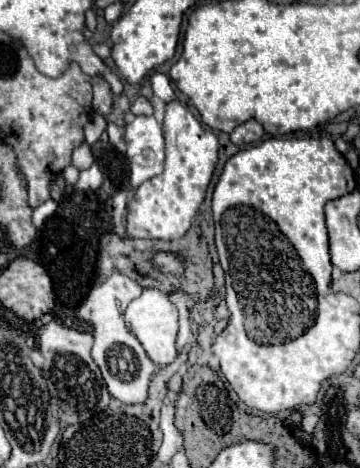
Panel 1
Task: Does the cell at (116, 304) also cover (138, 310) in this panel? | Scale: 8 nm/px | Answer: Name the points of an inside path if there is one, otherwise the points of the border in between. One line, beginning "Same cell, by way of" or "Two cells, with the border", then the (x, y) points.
Two cells, with the border (143, 287), (142, 294), (135, 300), (132, 300), (126, 308), (124, 320), (127, 329), (140, 341), (148, 358), (158, 368)

